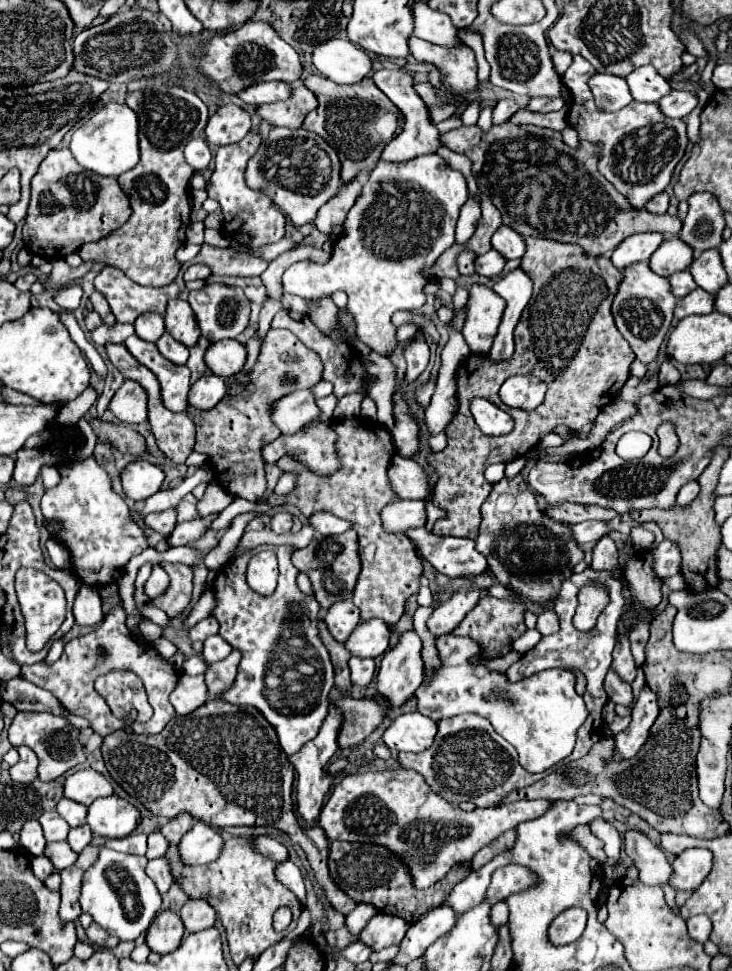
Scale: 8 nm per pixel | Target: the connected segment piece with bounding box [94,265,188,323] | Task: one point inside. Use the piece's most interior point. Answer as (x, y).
(127, 299)

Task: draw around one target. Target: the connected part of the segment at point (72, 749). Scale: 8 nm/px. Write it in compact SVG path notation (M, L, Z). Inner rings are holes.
M20 711L12 719L12 725L8 727L8 741L14 747L26 745L38 755L38 759L40 759L38 779L40 781L54 781L56 777L64 775L72 767L86 761L86 749L84 749L84 745L80 743L78 737L80 737L80 729L76 729L66 717L58 717L58 715L52 715L52 713L46 713L46 711L44 713Z

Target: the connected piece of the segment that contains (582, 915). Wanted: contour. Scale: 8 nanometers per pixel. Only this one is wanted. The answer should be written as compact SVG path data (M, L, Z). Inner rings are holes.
M568 909L558 915L550 925L550 941L554 945L568 945L576 941L586 927L586 911Z

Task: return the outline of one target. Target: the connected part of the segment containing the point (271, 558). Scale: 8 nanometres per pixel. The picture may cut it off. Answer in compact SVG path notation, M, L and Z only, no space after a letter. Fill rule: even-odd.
M262 551L250 559L246 580L252 590L260 595L269 596L276 589L278 575L276 555L272 551Z

